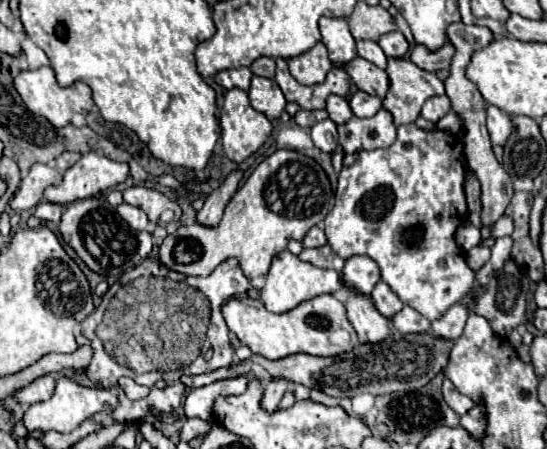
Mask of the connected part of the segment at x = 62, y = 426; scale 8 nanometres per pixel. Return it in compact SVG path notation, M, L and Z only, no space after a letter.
M63 375L57 379L57 387L55 393L49 401L41 401L37 405L31 405L25 415L23 415L23 423L29 431L61 431L61 433L69 433L71 429L75 429L81 421L89 419L91 415L99 413L99 411L107 411L113 409L117 405L117 397L107 391L107 389L99 389L99 387L83 387L77 381L73 381L71 377Z

